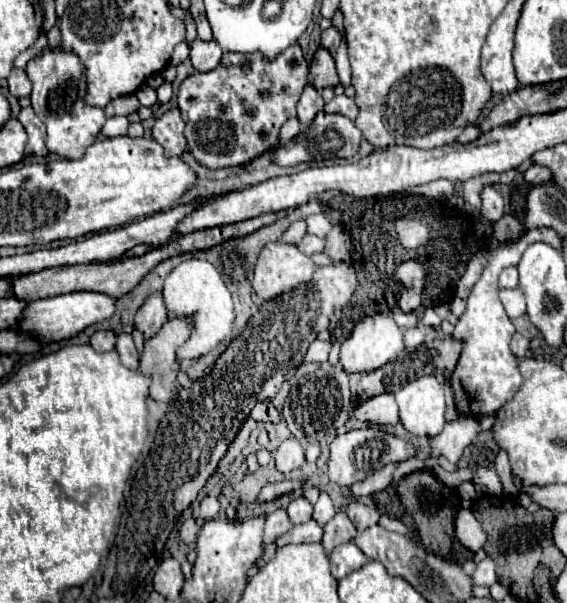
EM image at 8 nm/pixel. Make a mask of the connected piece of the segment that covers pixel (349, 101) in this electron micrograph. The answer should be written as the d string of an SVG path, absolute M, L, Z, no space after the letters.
M341 94L341 96L335 96L329 104L325 104L325 112L335 112L335 114L343 114L351 120L355 120L359 116L359 106L355 104L353 98Z

